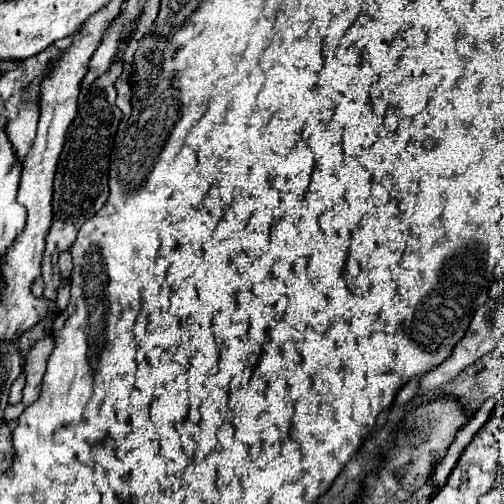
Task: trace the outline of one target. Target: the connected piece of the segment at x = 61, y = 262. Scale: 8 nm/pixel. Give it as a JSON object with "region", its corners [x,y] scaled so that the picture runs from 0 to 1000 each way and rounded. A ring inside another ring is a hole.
{"region":[[[127,498],[117,506],[115,528],[121,546],[129,554],[137,554],[143,538],[143,510],[137,498]]]}

